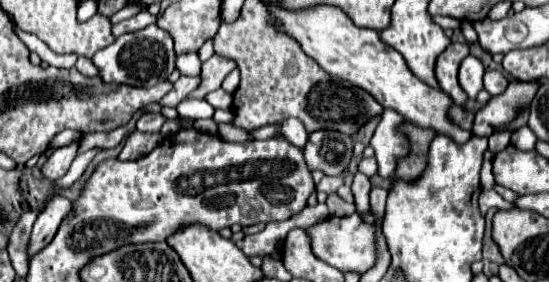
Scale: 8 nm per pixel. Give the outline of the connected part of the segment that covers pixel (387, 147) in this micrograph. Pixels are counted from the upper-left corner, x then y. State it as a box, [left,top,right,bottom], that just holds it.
[371,109,409,177]

